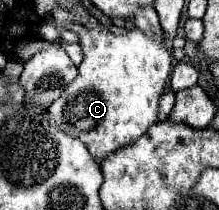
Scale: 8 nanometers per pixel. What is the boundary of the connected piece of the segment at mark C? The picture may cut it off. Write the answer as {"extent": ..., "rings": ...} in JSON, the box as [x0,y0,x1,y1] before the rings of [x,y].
{"extent":[47,29,171,161],"rings":[[[87,29],[81,31],[79,37],[85,55],[79,65],[79,75],[67,85],[61,97],[51,103],[47,115],[57,127],[69,129],[77,139],[81,139],[95,161],[103,161],[113,151],[135,143],[157,121],[159,97],[171,75],[171,55],[163,41],[145,35],[141,29],[131,29],[129,33]]]}

